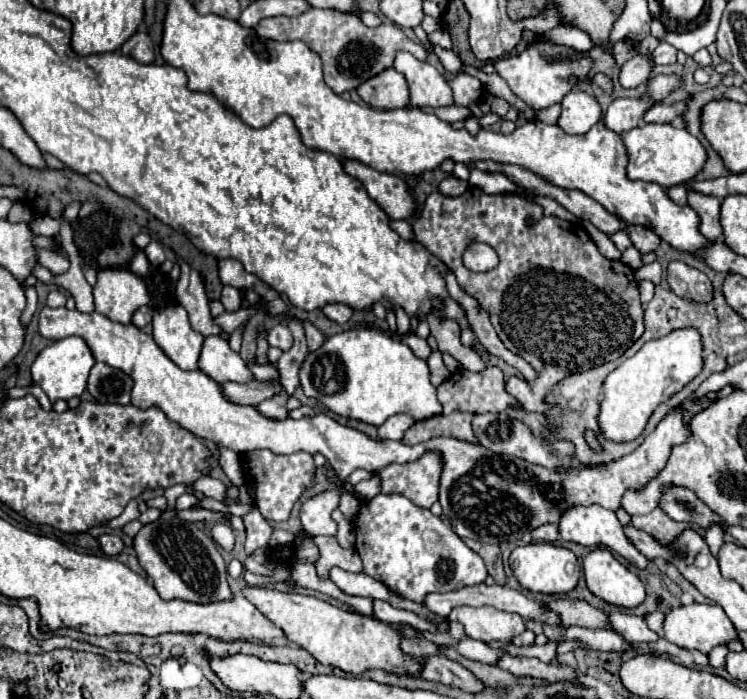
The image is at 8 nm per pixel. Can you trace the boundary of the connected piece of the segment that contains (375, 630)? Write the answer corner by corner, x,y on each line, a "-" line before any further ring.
244,587
242,593
268,621
284,631
288,641
300,645
324,665
334,665
352,675
368,669
384,669
396,675
416,675
416,663
412,663
416,657
406,655
400,649
396,631
382,621
336,609
330,603
308,595
282,593
266,587

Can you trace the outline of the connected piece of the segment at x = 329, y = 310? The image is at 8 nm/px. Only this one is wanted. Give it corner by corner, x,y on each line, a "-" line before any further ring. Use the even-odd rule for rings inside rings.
342,303
324,305
322,311
324,311
324,315
326,315
328,319
332,319
332,321
336,321
336,323
340,323
340,325
344,325
344,323
352,317
352,309
346,307
346,305
342,305

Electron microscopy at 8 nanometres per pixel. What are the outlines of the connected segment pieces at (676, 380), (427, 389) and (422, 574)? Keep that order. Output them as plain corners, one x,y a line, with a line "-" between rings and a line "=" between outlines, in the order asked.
694,327
676,329
666,337
648,341
634,357
614,369
604,381
604,399
600,409
600,427
604,437
610,441
636,439
644,431
652,411
702,371
702,353
702,339
=
356,327
356,329
348,329
328,337
320,349
306,355
298,377
300,377
300,387
304,395
318,399
332,413
340,417
364,421
376,427
380,427
390,415
396,415
396,413
408,413
416,421
422,421
440,413
440,403
436,399
436,389
430,383
430,369
426,361
418,359
410,351
410,347
404,345
402,341
392,339
390,335
384,335
374,329
=
376,495
366,501
354,519
356,527
356,551
364,563
364,573
386,583
388,587
396,587
404,597
424,605
426,595
430,593
450,593
458,591
466,585
478,585
486,579
486,567
478,553
474,553
440,517
434,517
430,509
416,507
412,501
402,495

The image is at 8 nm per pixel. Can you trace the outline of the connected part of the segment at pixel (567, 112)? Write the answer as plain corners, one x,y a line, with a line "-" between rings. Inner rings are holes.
572,89
562,99
562,115
558,125
570,135
584,135
592,125
602,119
602,109
598,101
578,89

